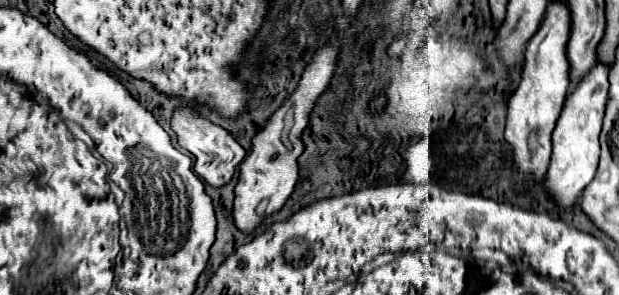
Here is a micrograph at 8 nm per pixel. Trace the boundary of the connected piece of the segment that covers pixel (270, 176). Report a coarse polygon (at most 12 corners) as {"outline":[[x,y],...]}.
{"outline":[[335,45],[317,51],[299,89],[253,137],[239,165],[233,217],[253,231],[299,177],[299,135],[333,75]]}

